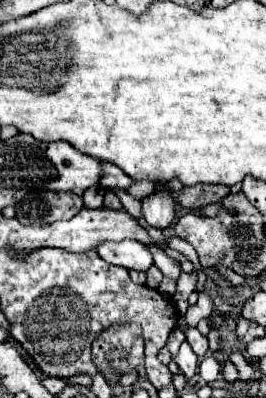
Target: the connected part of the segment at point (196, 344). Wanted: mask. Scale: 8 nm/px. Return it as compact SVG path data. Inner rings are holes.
M190 325L184 327L184 333L186 333L186 341L190 343L192 351L194 351L198 357L204 357L206 351L208 351L208 339L206 339L196 327L190 327Z

